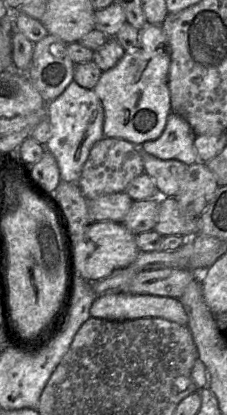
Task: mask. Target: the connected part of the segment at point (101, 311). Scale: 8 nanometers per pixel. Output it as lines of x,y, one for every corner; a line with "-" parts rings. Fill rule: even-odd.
127,292
96,296
90,315
111,321
158,317
184,326
188,324
187,314
178,298

